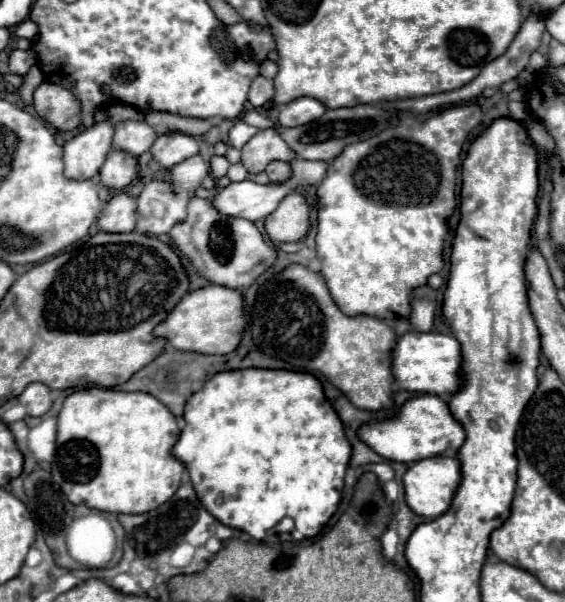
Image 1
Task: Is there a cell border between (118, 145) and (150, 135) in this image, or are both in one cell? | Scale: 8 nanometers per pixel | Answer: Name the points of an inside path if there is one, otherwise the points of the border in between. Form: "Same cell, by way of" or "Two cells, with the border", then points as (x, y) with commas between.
Same cell, by way of (135, 144)

